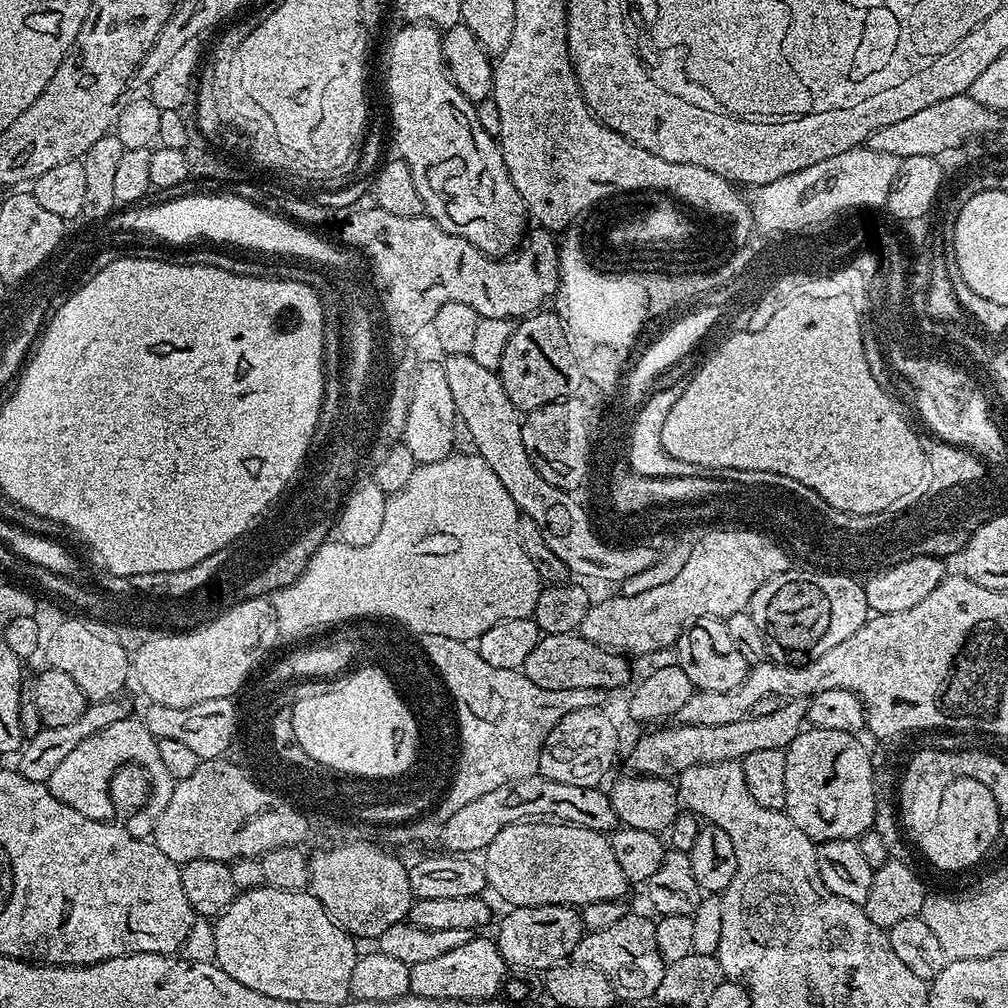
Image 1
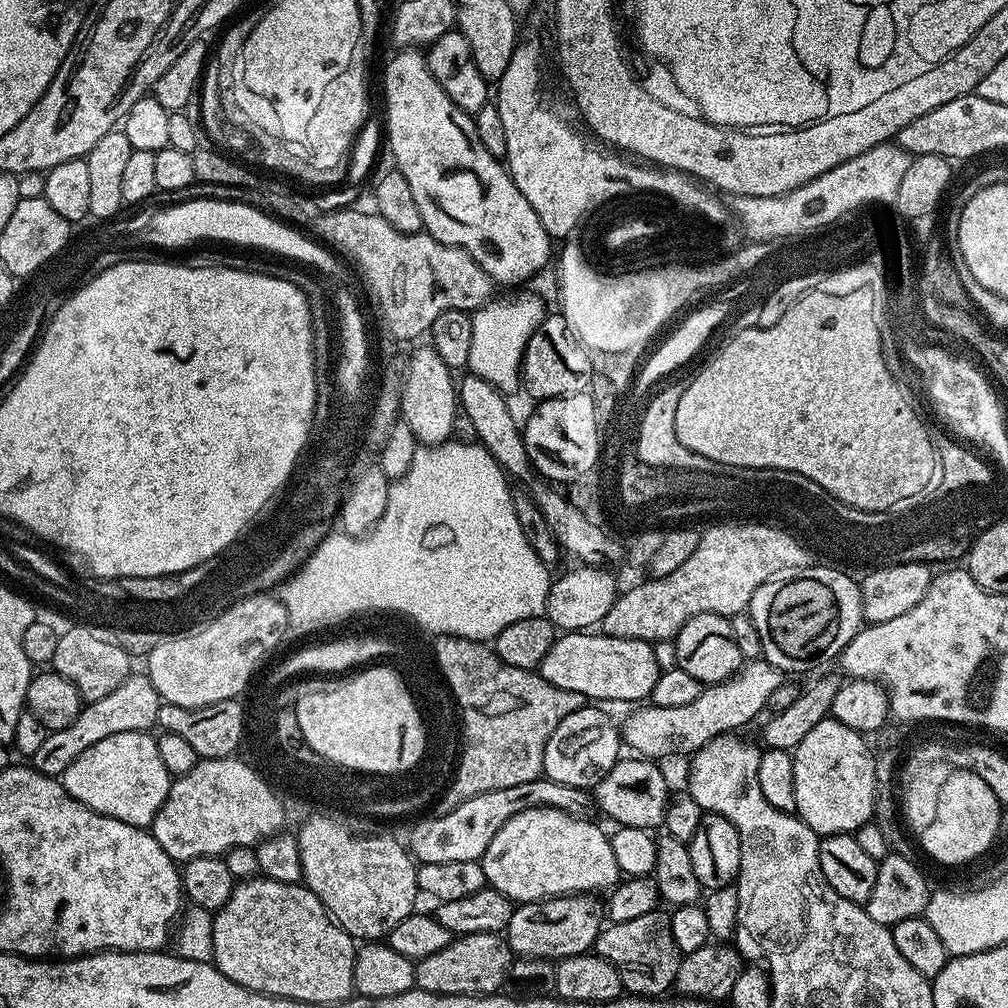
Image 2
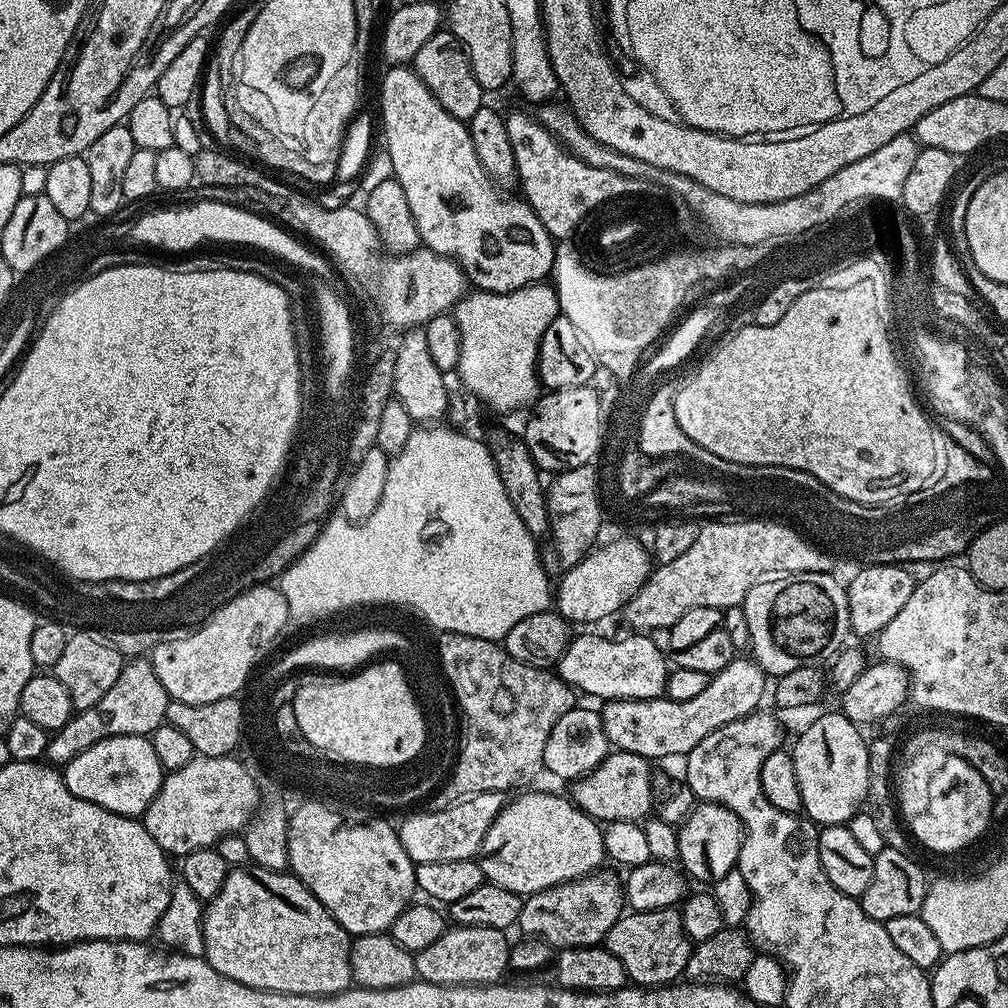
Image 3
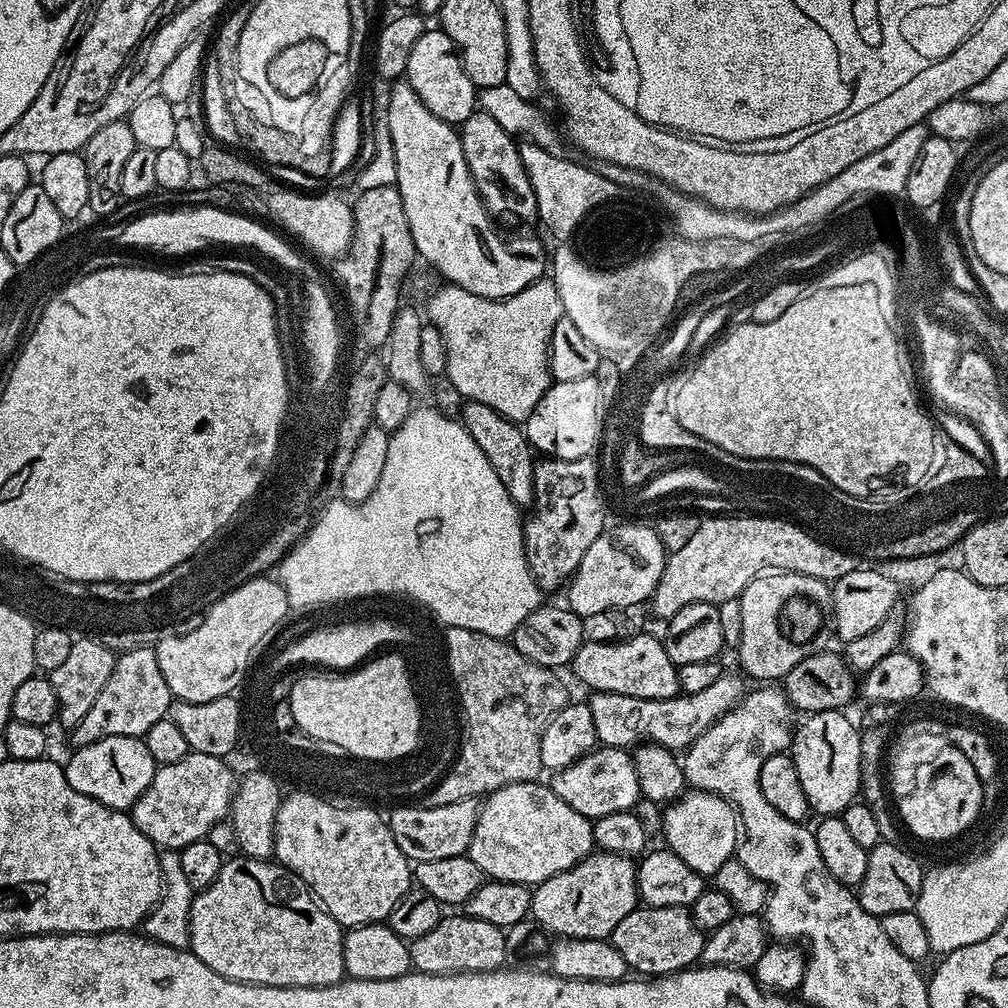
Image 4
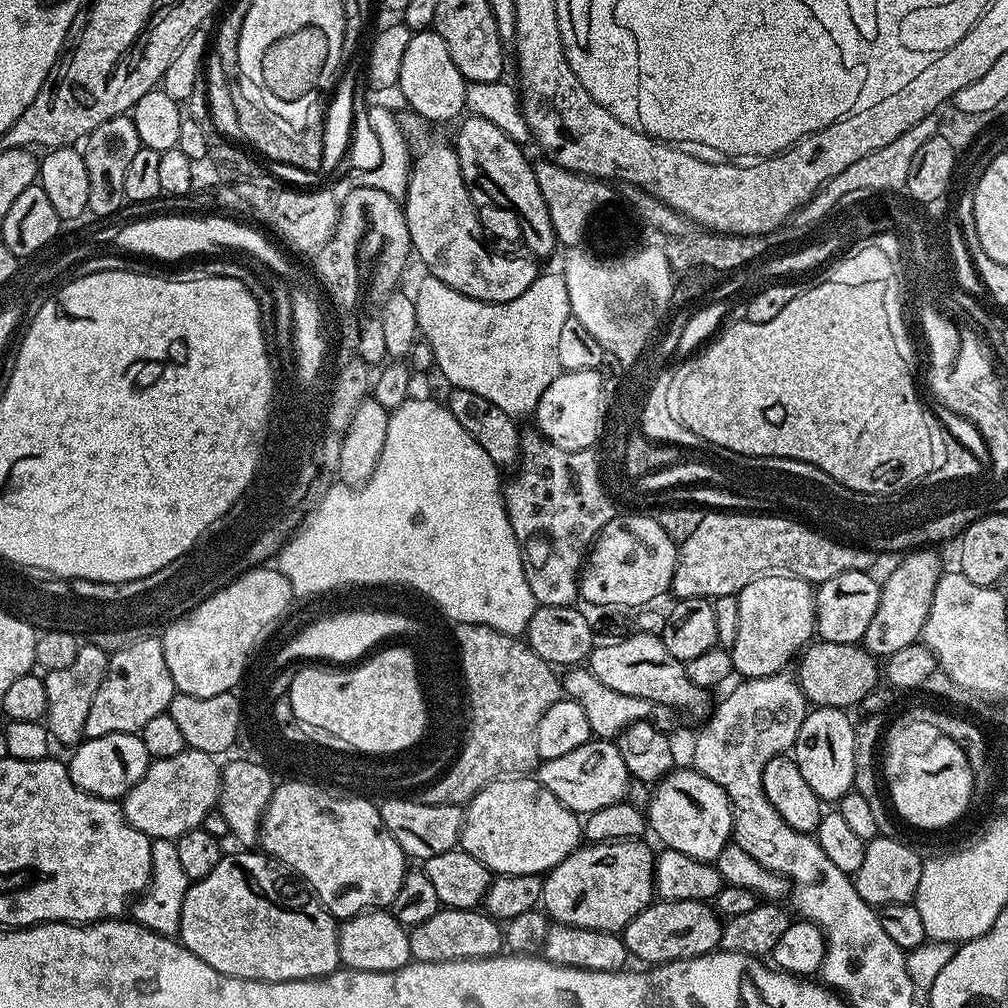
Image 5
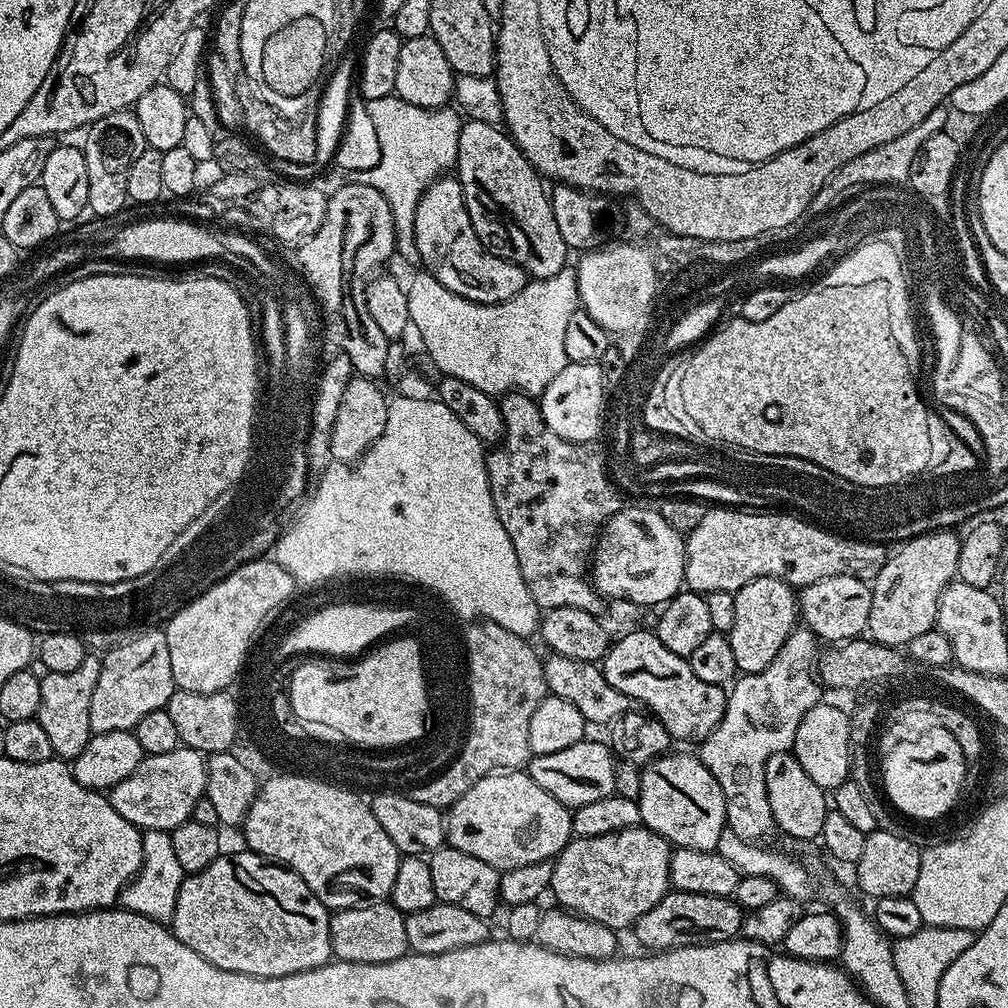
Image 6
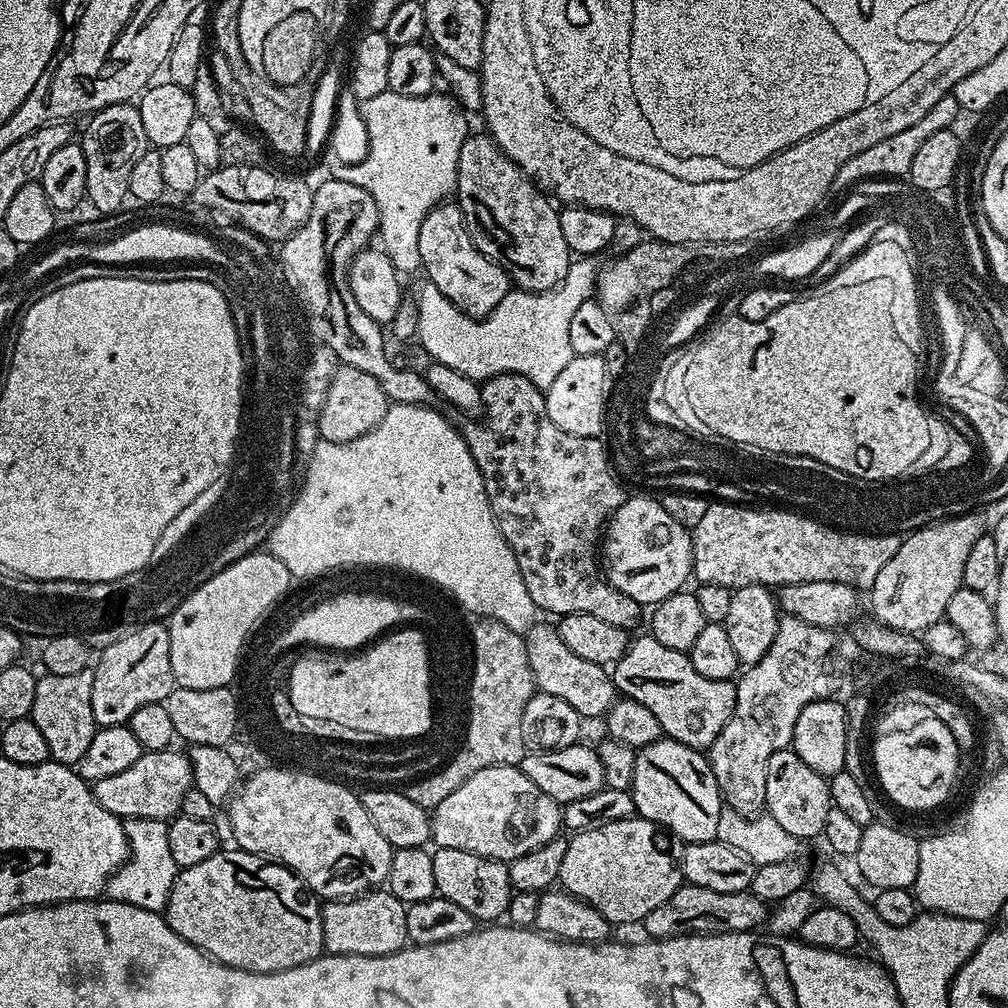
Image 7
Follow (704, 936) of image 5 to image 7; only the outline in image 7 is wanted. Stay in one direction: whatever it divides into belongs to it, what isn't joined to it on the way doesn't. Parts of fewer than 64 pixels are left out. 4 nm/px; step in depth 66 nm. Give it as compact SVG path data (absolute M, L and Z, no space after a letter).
M687 882L681 883L680 888L662 905L650 910L642 921L642 928L649 933L649 937L657 940L669 940L672 936L690 936L693 934L707 934L710 932L750 932L759 929L767 921L770 908L765 901L756 897L753 892L719 892L706 890L706 886L694 886Z

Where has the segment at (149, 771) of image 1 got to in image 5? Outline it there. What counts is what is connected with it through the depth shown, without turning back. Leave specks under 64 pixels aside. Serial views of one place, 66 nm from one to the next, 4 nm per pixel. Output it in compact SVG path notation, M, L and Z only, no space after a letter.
M134 732L106 734L102 738L87 738L71 749L72 757L67 757L68 777L84 792L101 796L107 800L119 801L146 774L150 757L146 746L142 746L139 735Z

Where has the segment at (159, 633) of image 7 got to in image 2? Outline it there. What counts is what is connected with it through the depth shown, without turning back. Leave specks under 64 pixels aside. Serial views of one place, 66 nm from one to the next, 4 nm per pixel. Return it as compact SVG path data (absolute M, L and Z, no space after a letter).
M129 674L122 682L122 686L118 686L118 690L110 690L106 698L85 703L78 718L74 718L70 726L57 732L49 732L46 742L42 742L42 747L31 756L31 767L37 768L47 776L60 778L70 766L70 762L74 762L74 758L82 754L82 750L90 750L90 746L102 742L102 738L110 738L110 734L148 732L156 724L162 701L158 690L154 690L154 686L148 681L147 675L136 675Z

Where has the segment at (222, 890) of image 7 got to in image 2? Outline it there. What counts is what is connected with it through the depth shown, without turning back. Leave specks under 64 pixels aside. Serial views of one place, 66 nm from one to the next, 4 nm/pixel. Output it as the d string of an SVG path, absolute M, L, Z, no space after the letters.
M267 878L239 881L233 887L226 906L217 910L214 922L214 963L218 971L226 974L238 986L246 986L267 996L280 996L284 1000L339 1006L353 995L354 962L357 945L353 937L332 919L322 902L303 883L287 884Z

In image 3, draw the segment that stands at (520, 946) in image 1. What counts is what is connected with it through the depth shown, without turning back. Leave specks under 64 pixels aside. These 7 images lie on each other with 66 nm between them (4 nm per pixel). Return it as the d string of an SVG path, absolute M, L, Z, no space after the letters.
M597 870L590 876L580 876L558 886L537 891L527 897L522 906L519 931L525 937L542 940L553 949L581 948L591 944L599 945L606 938L610 926L625 915L626 901L621 877L612 872Z

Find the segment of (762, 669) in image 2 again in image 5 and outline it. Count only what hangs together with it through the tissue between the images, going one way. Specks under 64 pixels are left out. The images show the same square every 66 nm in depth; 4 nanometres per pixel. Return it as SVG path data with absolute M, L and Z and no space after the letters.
M572 666L565 672L568 673L563 673L562 676L563 695L582 706L595 739L615 741L620 732L626 730L626 726L639 720L649 720L651 724L665 730L672 730L676 724L677 713L673 709L666 707L665 704L651 704L648 700L634 698L630 694L618 694L618 690L602 686L602 682L598 682L598 678L594 678L594 674L589 672L587 667Z

